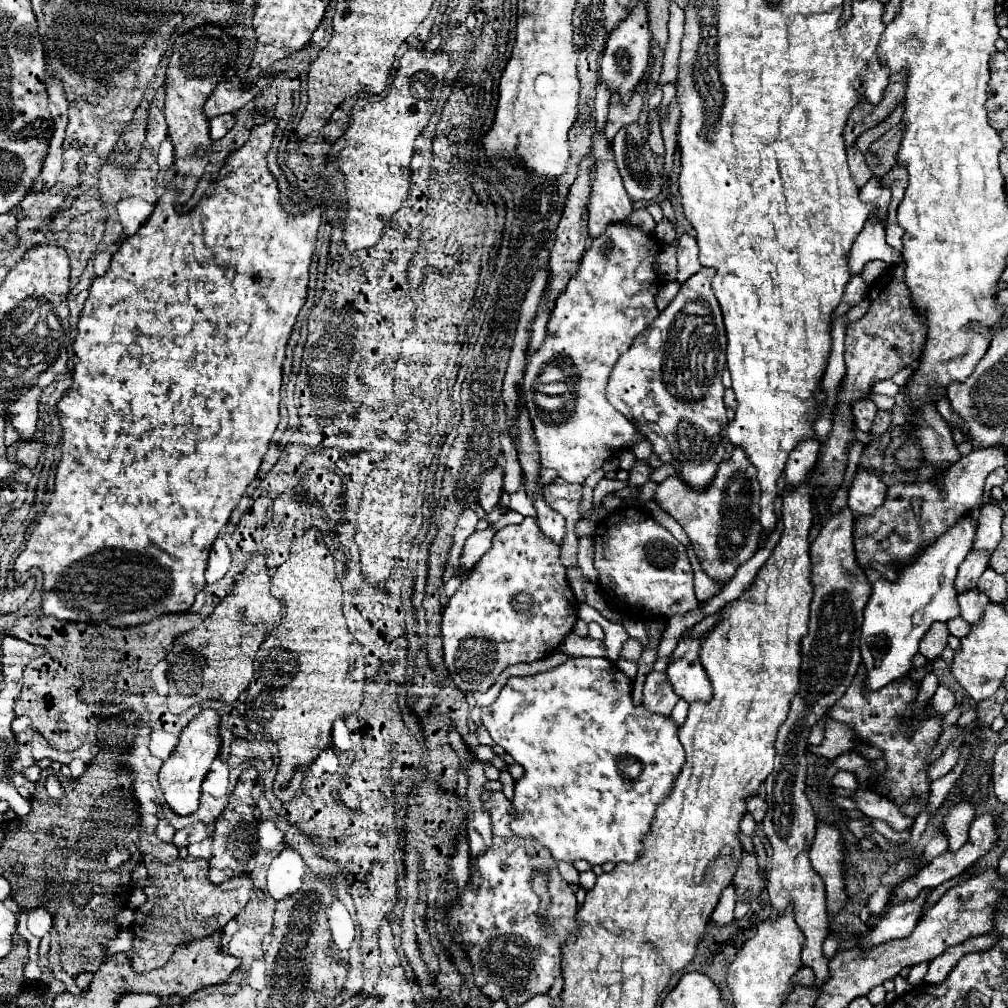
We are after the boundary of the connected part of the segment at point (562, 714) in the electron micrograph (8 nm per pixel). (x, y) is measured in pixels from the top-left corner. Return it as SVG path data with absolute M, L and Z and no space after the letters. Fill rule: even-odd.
M570 658L548 672L540 672L524 678L508 678L500 696L490 706L482 708L482 724L490 732L494 744L502 746L514 758L514 762L518 762L524 768L524 776L514 784L514 798L510 800L516 814L514 820L510 822L510 828L516 834L536 838L542 846L546 846L552 852L556 860L564 860L564 862L574 862L574 860L586 860L590 864L634 862L642 850L642 838L650 832L654 810L670 794L674 780L678 778L684 766L684 748L678 740L678 726L672 720L672 716L650 712L642 704L636 706L632 700L632 680L624 672L620 672L616 664L610 662L608 658Z

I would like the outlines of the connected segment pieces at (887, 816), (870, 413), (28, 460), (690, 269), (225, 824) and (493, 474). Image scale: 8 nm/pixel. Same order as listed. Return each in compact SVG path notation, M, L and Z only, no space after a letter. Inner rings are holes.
M858 790L854 802L866 816L874 816L888 822L896 832L902 832L914 824L914 818L902 814L898 804L894 804L888 798L882 798L874 790Z
M872 400L866 402L854 402L854 424L862 432L870 432L870 426L876 416L876 404Z
M18 440L16 444L12 444L6 450L6 456L12 462L18 462L18 464L28 466L28 468L34 468L38 464L40 452L42 452L42 442L34 442L34 440L22 442L22 440Z
M684 234L678 240L676 252L678 252L678 274L676 274L676 282L684 284L692 274L696 274L702 268L702 264L698 262L698 244L696 244L696 240L690 234Z
M248 768L246 772L242 772L234 792L228 798L228 804L224 808L224 814L218 818L216 822L216 830L212 836L212 856L208 860L208 880L212 884L222 884L238 874L246 874L246 866L254 856L254 846L258 844L258 822L252 814L254 808L254 800L252 800L252 788L256 786L258 780L258 772L256 768Z
M494 468L486 474L482 486L480 486L480 494L478 494L478 504L484 508L484 512L492 512L498 504L498 498L502 494L502 480L504 480L504 470L502 468Z

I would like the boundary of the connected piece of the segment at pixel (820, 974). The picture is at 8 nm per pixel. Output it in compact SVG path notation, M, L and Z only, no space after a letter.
M848 508L838 516L830 516L814 544L810 546L810 582L812 582L812 604L810 604L810 624L808 634L800 642L802 664L800 664L800 688L790 702L790 714L778 730L776 738L776 764L766 778L766 802L768 812L762 820L764 832L772 844L772 870L768 876L766 892L770 896L772 908L782 912L790 902L794 902L794 918L806 936L806 948L802 952L804 966L814 970L816 982L824 984L830 978L828 960L822 952L822 942L828 934L826 924L826 896L822 880L814 874L810 866L810 846L816 830L816 816L806 796L806 754L808 754L808 734L810 730L826 718L830 708L844 696L852 678L860 666L858 638L862 628L864 606L872 596L872 584L864 570L858 566L852 546L854 518Z

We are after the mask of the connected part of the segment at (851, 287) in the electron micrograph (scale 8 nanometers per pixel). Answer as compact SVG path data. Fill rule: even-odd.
M854 274L846 286L846 294L844 294L844 302L848 304L858 304L868 296L868 284L864 282L864 278L860 274Z

